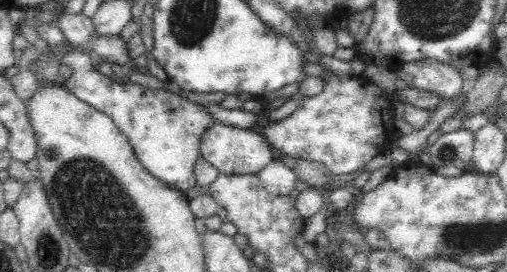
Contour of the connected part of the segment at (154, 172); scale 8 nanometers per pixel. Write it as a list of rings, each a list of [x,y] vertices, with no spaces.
[[[79,51],[65,53],[63,62],[73,71],[64,82],[65,88],[91,108],[111,117],[117,129],[129,140],[137,160],[151,176],[181,191],[197,188],[194,169],[200,158],[202,135],[217,122],[211,112],[203,104],[161,88],[151,90],[129,81],[120,85],[109,78],[107,71],[94,71],[93,60],[92,56]]]

